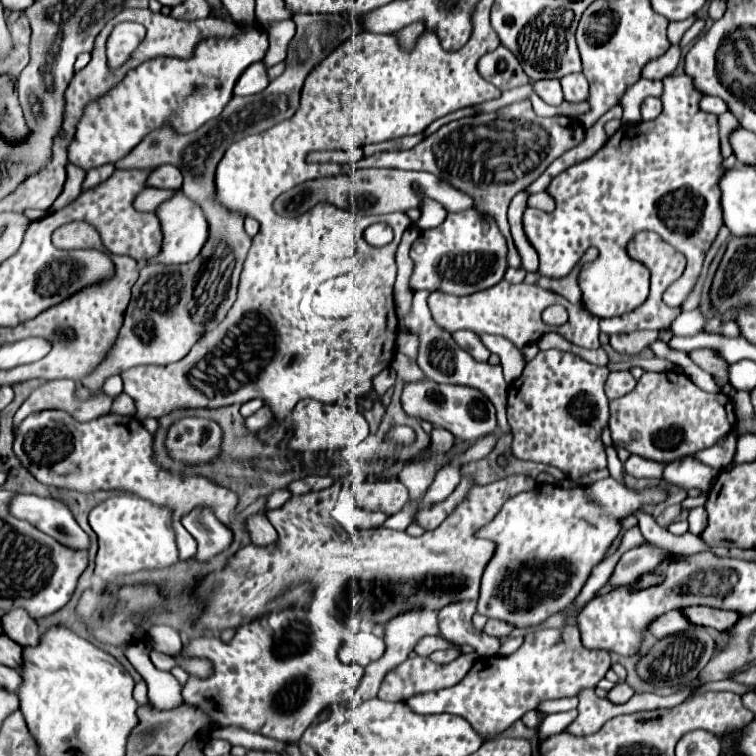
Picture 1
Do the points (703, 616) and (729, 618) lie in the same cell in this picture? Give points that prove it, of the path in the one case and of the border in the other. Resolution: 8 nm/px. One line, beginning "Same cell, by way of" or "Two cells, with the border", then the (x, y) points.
Same cell, by way of (716, 624)

